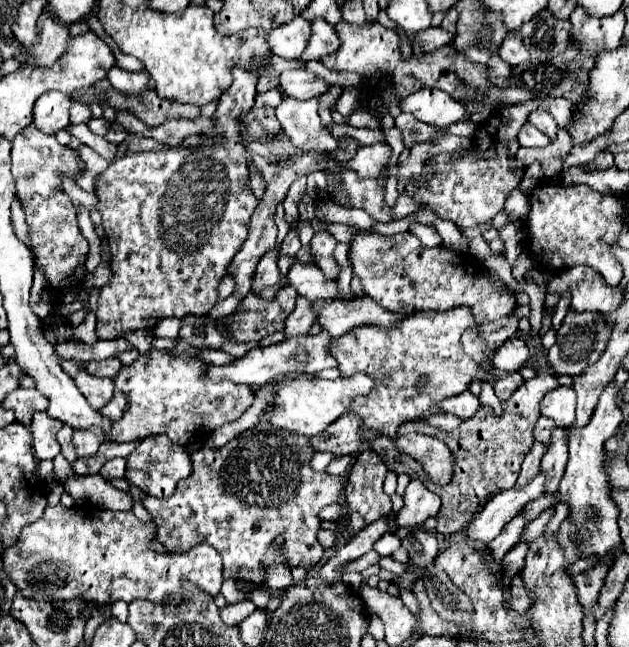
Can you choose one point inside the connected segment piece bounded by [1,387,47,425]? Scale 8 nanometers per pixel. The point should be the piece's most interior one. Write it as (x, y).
(24, 402)

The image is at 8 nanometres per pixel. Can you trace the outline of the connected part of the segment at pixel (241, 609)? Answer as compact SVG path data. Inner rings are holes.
M247 599L243 603L235 603L235 605L225 605L219 609L219 615L223 617L223 621L227 625L239 625L247 615L251 615L257 607Z

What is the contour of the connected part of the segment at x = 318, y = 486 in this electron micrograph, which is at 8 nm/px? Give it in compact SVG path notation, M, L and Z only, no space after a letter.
M265 419L221 449L201 447L191 455L193 473L179 481L171 499L151 495L141 499L157 525L155 541L173 553L209 543L223 559L225 579L253 581L259 585L265 577L261 557L267 553L275 535L283 535L285 545L281 553L287 557L289 567L313 569L325 553L317 541L317 513L339 501L347 473L315 473L309 463L311 455L313 449L307 437L273 429Z

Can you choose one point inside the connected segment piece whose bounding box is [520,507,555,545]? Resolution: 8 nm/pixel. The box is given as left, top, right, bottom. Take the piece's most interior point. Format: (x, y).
(536, 527)

